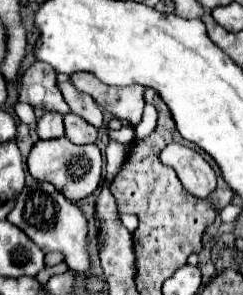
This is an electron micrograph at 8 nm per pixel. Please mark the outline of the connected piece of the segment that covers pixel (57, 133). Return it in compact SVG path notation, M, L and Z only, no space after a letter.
M47 111L41 119L37 119L37 135L39 139L57 139L65 135L63 115Z

